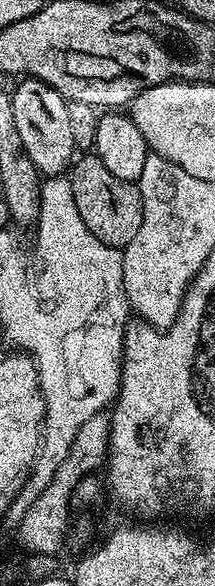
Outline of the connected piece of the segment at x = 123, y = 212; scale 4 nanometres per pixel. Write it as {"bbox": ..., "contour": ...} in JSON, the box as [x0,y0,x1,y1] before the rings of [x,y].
{"bbox":[68,155,144,251],"contour":[[[96,155],[79,156],[71,164],[68,176],[72,183],[72,199],[76,199],[76,211],[80,211],[84,227],[88,227],[100,243],[121,251],[136,239],[136,231],[140,231],[140,223],[144,219],[144,207],[135,182],[116,179],[116,175],[112,175]]]}

